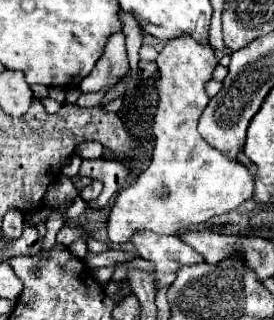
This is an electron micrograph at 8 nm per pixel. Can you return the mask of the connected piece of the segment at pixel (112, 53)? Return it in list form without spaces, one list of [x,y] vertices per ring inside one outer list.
[[[114,32],[106,40],[104,52],[98,58],[94,70],[80,82],[82,92],[96,92],[104,86],[112,86],[128,74],[128,56],[124,46],[124,32]]]

